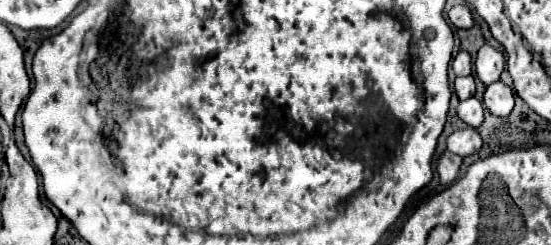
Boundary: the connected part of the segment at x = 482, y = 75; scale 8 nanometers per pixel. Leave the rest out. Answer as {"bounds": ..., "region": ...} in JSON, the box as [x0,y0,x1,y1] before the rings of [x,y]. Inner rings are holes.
{"bounds":[475,44,505,86],"region":[[[483,44],[479,48],[477,60],[475,60],[475,74],[485,86],[499,80],[499,76],[503,72],[503,66],[505,66],[505,58],[497,48],[493,48],[489,44]]]}

